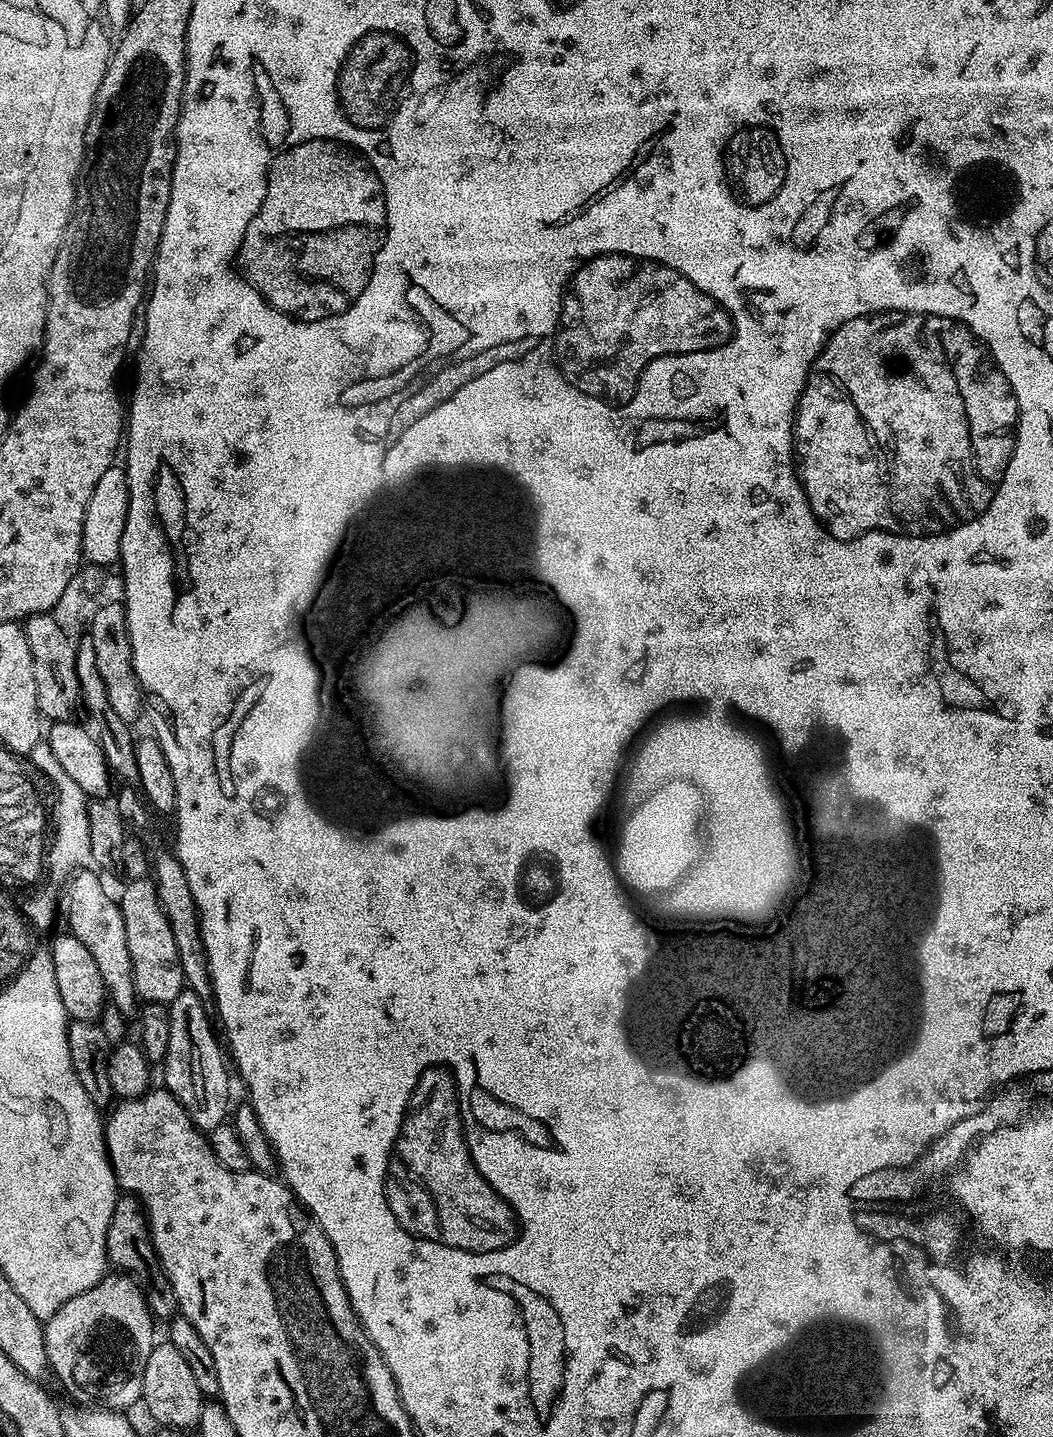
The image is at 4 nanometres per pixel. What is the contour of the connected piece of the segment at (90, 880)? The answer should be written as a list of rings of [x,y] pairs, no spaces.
[[[80,870],[67,881],[68,889],[64,892],[64,904],[68,907],[68,928],[71,935],[78,938],[90,950],[98,971],[102,974],[102,982],[106,989],[107,999],[122,1013],[135,1013],[138,1008],[138,997],[132,981],[132,963],[130,962],[130,949],[126,946],[126,922],[122,922],[122,910],[119,903],[104,889],[104,884],[92,873],[92,870]]]

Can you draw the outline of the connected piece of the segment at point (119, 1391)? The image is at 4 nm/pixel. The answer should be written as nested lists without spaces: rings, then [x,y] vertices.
[[[100,1316],[100,1320],[96,1320],[96,1324],[92,1324],[92,1328],[88,1328],[88,1336],[80,1336],[80,1348],[76,1348],[76,1360],[72,1360],[72,1372],[68,1372],[68,1376],[63,1376],[58,1381],[60,1388],[65,1388],[74,1399],[77,1405],[87,1406],[92,1410],[128,1410],[131,1404],[139,1405],[142,1400],[142,1378],[146,1374],[146,1358],[150,1358],[150,1350],[152,1348],[140,1348],[140,1344],[136,1344],[136,1332],[132,1332],[132,1328],[128,1328],[128,1324],[124,1324],[124,1320],[112,1320],[112,1316]]]

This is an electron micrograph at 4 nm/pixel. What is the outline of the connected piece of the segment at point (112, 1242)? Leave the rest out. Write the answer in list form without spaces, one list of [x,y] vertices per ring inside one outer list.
[[[117,1195],[114,1214],[110,1214],[110,1226],[106,1230],[106,1254],[113,1269],[119,1270],[125,1276],[131,1276],[144,1289],[148,1309],[157,1321],[167,1322],[177,1315],[174,1290],[162,1270],[160,1259],[156,1256],[152,1235],[148,1229],[148,1217],[144,1215],[144,1208],[136,1197]]]

